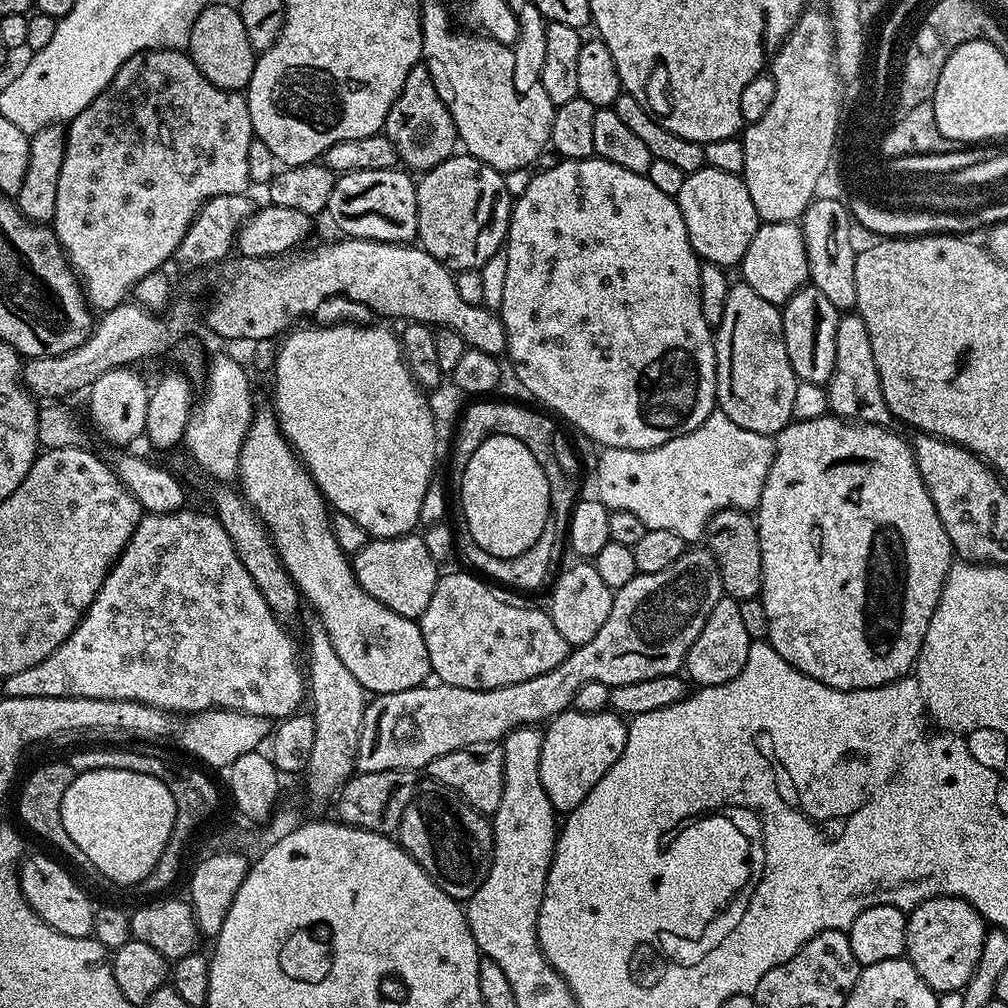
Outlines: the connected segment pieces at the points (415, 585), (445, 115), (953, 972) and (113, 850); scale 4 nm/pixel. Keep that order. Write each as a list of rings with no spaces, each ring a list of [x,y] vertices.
[[[409,534],[394,538],[369,539],[368,545],[355,553],[352,569],[366,594],[378,598],[382,606],[390,606],[394,614],[402,614],[406,618],[419,621],[420,615],[430,606],[430,598],[434,598],[434,590],[438,579],[438,566],[426,550],[423,535]]]
[[[422,62],[416,64],[410,74],[406,74],[406,86],[402,86],[402,94],[398,94],[394,106],[390,106],[382,132],[390,138],[390,142],[394,142],[397,161],[416,174],[429,172],[442,161],[449,160],[457,151],[454,118],[450,118],[450,110],[442,98],[438,98],[434,78],[430,78],[430,70]]]
[[[939,896],[922,902],[907,913],[906,959],[931,986],[932,991],[959,992],[967,989],[970,978],[982,958],[982,942],[986,931],[983,916],[961,896]]]
[[[102,769],[77,772],[62,797],[61,816],[70,839],[86,854],[95,871],[100,871],[112,884],[140,886],[156,867],[171,838],[175,822],[175,802],[170,790],[150,774],[134,770]]]

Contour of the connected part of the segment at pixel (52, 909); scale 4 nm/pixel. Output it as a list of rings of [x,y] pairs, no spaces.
[[[30,856],[18,868],[20,893],[26,903],[38,914],[38,918],[42,918],[42,922],[54,930],[70,938],[91,937],[94,911],[91,898],[76,885],[75,878],[58,861],[51,860],[48,856]]]

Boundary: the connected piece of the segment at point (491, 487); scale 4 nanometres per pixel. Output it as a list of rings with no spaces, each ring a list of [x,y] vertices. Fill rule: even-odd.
[[[491,436],[474,450],[458,485],[460,508],[464,511],[467,535],[486,554],[514,558],[540,540],[548,523],[550,486],[538,458],[518,438]]]

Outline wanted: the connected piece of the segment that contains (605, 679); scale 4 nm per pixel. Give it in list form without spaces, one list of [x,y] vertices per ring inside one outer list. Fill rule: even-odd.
[[[696,547],[700,548],[694,549],[693,552],[692,549],[684,551],[678,558],[678,562],[674,562],[674,566],[666,566],[666,570],[658,570],[658,574],[639,573],[634,578],[630,578],[630,582],[626,582],[626,586],[615,589],[612,605],[610,606],[610,618],[606,618],[605,624],[602,625],[602,630],[598,630],[598,634],[594,634],[594,638],[590,638],[590,642],[573,647],[563,662],[558,666],[554,666],[554,670],[546,670],[546,674],[538,674],[534,678],[526,678],[526,682],[514,682],[510,686],[502,686],[494,690],[470,690],[469,688],[459,688],[458,686],[450,686],[439,682],[428,682],[419,688],[377,695],[373,699],[376,701],[373,704],[371,701],[364,710],[360,737],[358,738],[356,768],[362,772],[381,772],[382,770],[394,770],[395,768],[401,770],[424,770],[427,769],[430,762],[434,762],[434,758],[442,758],[442,754],[450,754],[454,750],[462,750],[463,748],[475,748],[477,744],[495,744],[503,741],[504,737],[510,735],[516,728],[540,726],[552,720],[555,716],[559,716],[560,713],[569,711],[574,702],[574,694],[578,694],[578,690],[582,686],[586,686],[586,682],[602,682],[607,688],[614,689],[618,686],[626,686],[630,682],[642,682],[646,678],[677,675],[684,668],[684,660],[688,657],[690,646],[694,646],[694,638],[698,638],[698,634],[702,634],[702,626],[706,626],[706,618],[710,618],[710,610],[714,610],[716,603],[724,595],[724,583],[720,577],[720,567],[716,564],[715,556],[708,551],[707,547]]]

